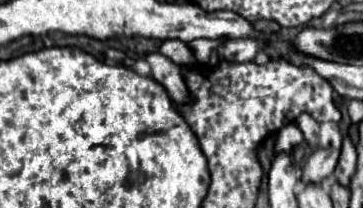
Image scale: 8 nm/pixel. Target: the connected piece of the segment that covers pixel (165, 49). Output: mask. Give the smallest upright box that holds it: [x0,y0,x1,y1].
[159,40,197,66]

